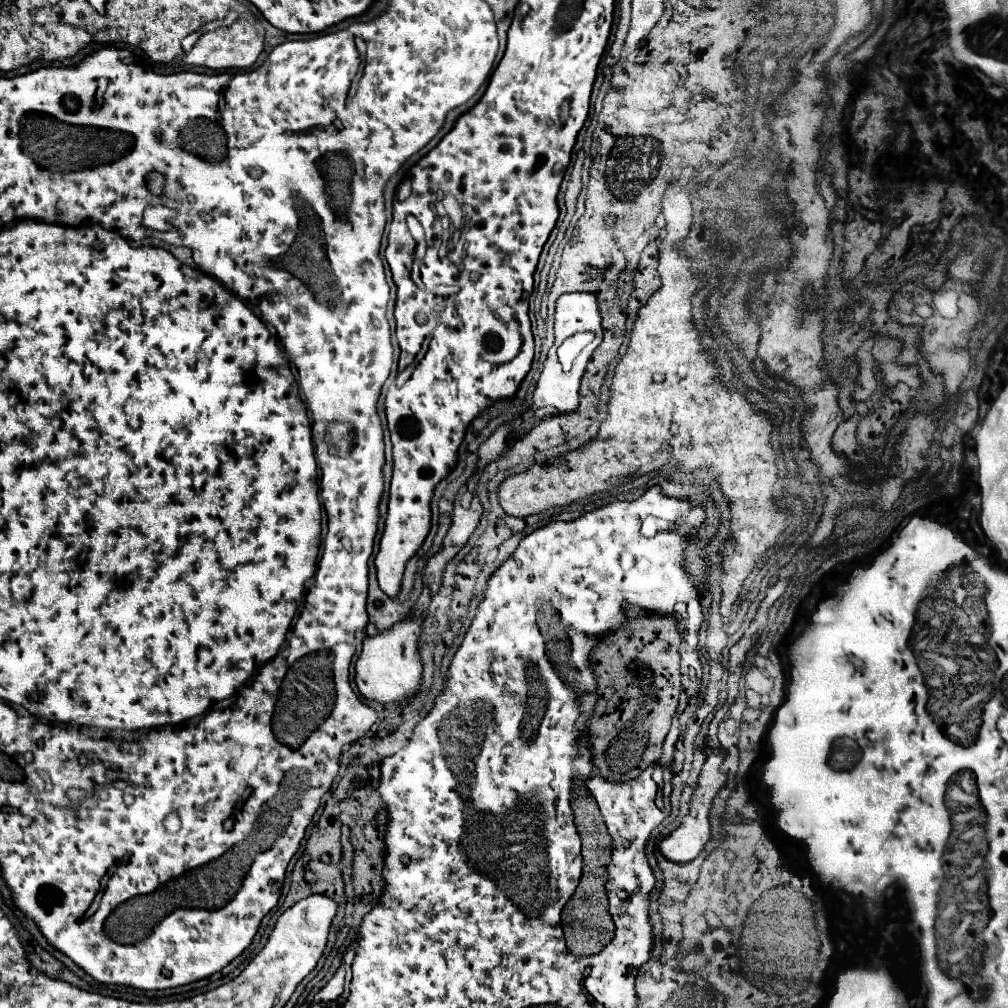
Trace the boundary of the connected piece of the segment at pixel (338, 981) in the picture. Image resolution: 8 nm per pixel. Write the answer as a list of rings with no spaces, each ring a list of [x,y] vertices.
[[[340,966],[336,970],[336,974],[332,976],[332,980],[316,994],[316,1000],[318,1002],[334,1002],[334,1000],[338,1000],[340,994],[342,994],[342,986],[344,986],[344,968]]]

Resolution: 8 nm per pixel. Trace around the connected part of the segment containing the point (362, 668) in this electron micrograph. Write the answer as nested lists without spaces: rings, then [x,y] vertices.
[[[396,622],[392,628],[364,638],[362,654],[356,662],[356,678],[354,678],[364,698],[376,700],[380,704],[404,702],[406,696],[418,690],[420,678],[422,678],[422,662],[418,656],[418,636],[420,636],[420,624]]]

